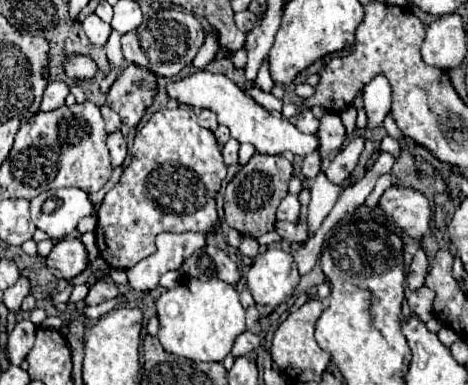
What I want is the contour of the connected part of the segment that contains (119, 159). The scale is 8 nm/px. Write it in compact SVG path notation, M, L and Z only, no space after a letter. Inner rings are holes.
M122 132L110 134L108 136L108 150L110 150L110 158L112 158L112 166L122 166L122 162L126 160L126 138L122 136Z

